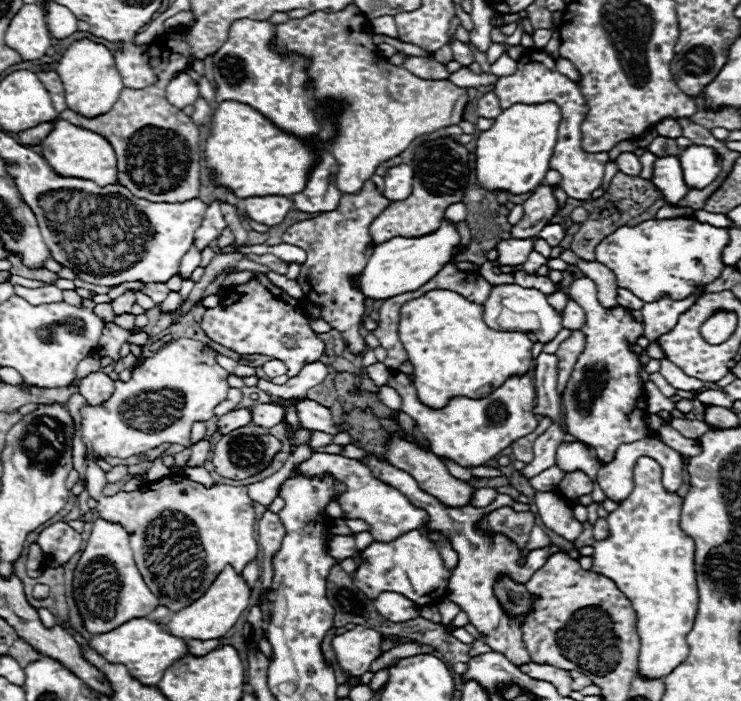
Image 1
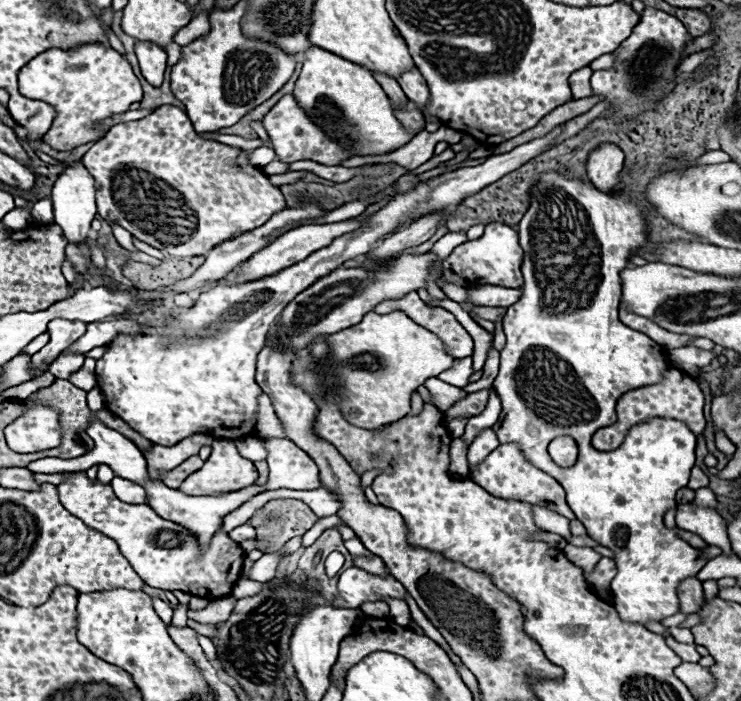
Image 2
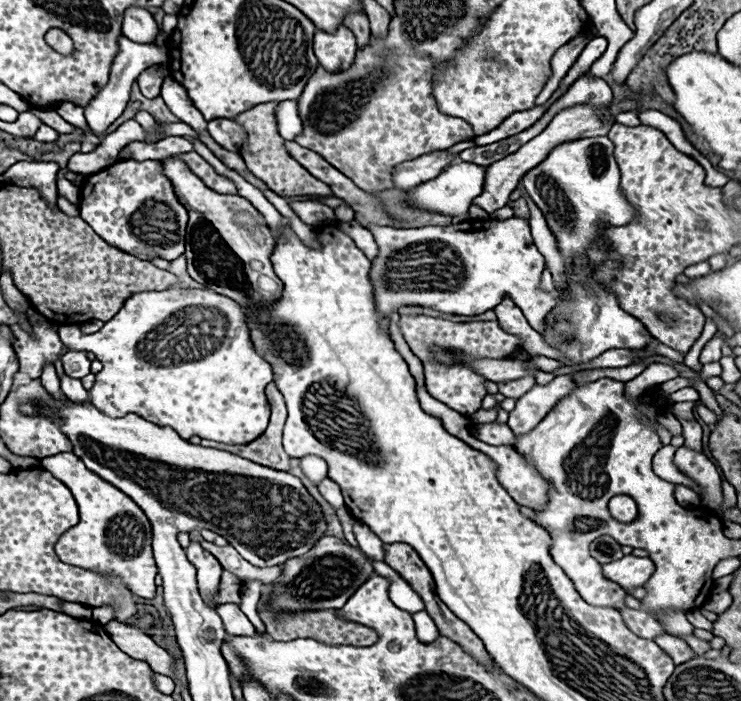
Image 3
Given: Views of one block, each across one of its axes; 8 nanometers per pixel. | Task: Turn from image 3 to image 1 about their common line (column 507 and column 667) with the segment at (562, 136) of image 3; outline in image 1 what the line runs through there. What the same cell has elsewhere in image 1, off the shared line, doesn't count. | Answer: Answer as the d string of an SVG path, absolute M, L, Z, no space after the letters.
M676 156L658 158L654 162L652 184L660 190L668 206L678 206L678 202L688 194L688 186L682 178L682 168Z

